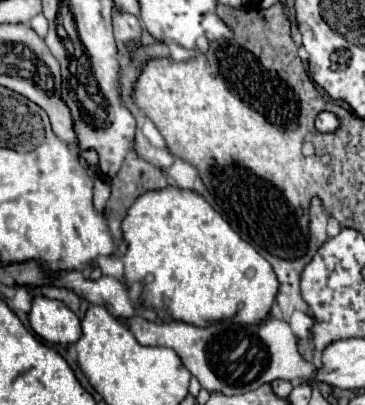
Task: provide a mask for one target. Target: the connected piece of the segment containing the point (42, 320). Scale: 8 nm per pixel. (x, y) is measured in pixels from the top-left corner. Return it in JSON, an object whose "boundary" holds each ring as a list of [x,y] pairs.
{"boundary":[[[35,298],[29,322],[33,332],[51,344],[69,346],[81,336],[81,320],[59,300]]]}

